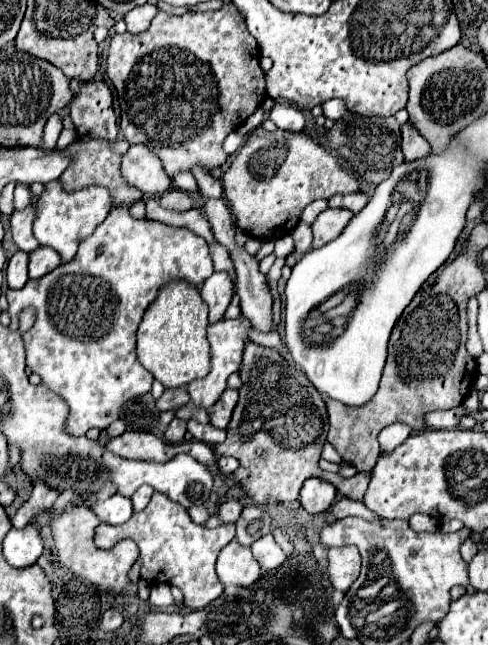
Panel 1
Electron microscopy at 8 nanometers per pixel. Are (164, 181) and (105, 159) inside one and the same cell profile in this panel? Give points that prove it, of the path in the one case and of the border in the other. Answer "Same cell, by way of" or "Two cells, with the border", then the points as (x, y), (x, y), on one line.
Two cells, with the border (122, 156), (120, 163), (122, 177), (128, 182), (128, 185), (139, 189), (144, 197)

